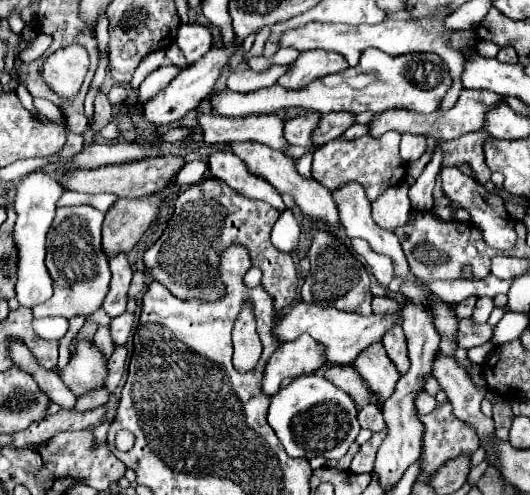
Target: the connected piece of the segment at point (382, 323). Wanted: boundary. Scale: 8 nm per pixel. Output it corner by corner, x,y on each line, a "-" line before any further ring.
296,303
290,307
290,311
276,323
276,327
272,329
272,333
280,339
280,341
294,341
298,339
302,333
312,335
312,339
322,345
324,349
324,359
326,365
350,365
356,355
360,351
364,351
368,345
376,343
382,339
384,331
388,331
388,325
392,325
392,317
390,315
358,315
358,313
344,313
332,307
318,307
312,303

